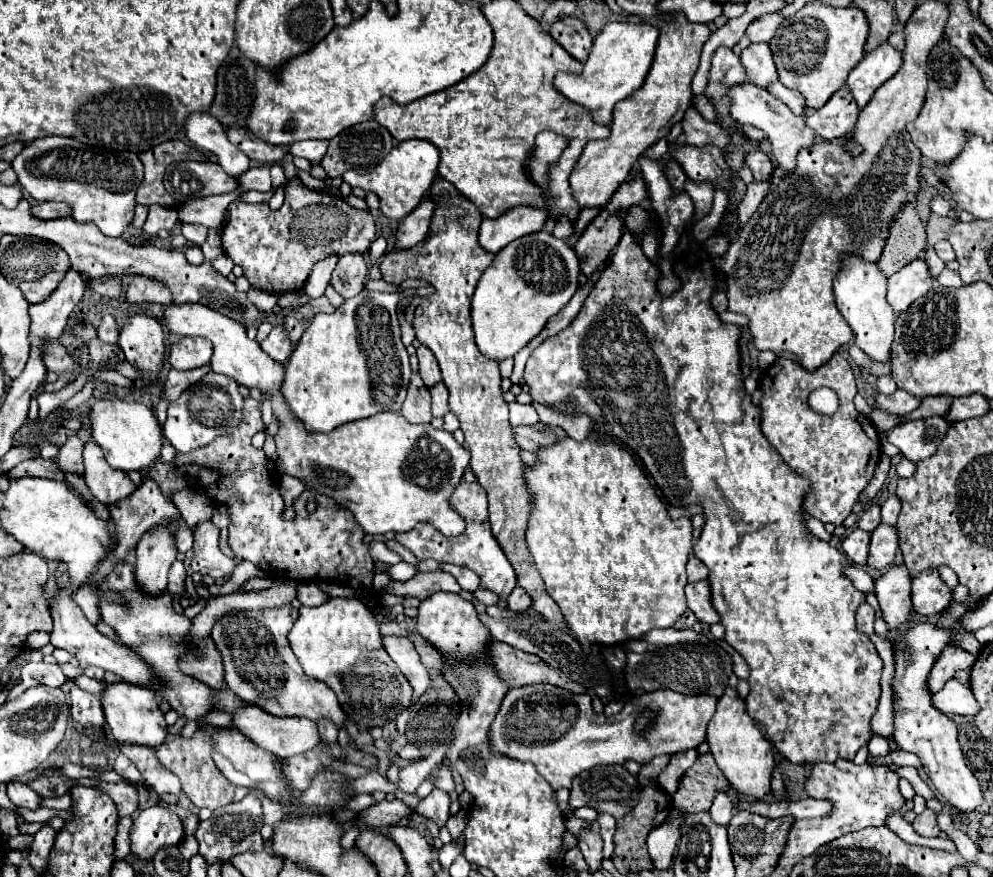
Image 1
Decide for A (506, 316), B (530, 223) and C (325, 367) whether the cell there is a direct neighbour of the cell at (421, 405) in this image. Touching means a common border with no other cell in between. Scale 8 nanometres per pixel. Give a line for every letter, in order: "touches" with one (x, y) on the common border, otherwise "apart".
A: apart
B: apart
C: touches (406, 392)

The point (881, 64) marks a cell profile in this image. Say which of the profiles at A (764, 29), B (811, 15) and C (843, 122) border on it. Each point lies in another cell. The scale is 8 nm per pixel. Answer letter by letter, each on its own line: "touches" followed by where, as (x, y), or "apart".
A: apart
B: touches (853, 68)
C: touches (853, 96)

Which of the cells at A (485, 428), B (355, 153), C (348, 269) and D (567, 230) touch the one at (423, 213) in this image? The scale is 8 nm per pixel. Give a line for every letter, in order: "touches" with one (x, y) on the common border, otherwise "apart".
A: touches (427, 230)
B: apart
C: apart
D: apart

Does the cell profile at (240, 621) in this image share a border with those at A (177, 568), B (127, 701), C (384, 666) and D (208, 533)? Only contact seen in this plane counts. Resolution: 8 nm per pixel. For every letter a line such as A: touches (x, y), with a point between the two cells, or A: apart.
A: apart
B: apart
C: touches (313, 677)
D: apart

